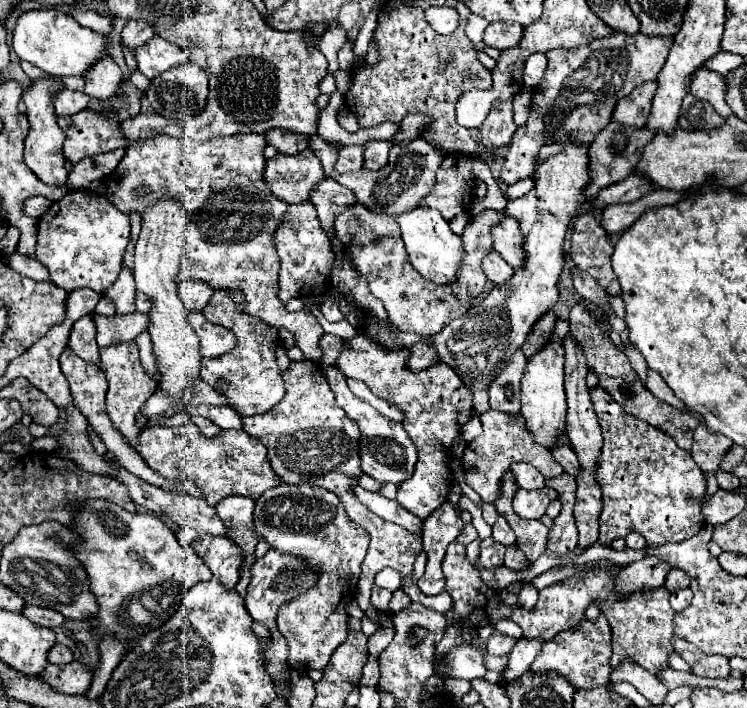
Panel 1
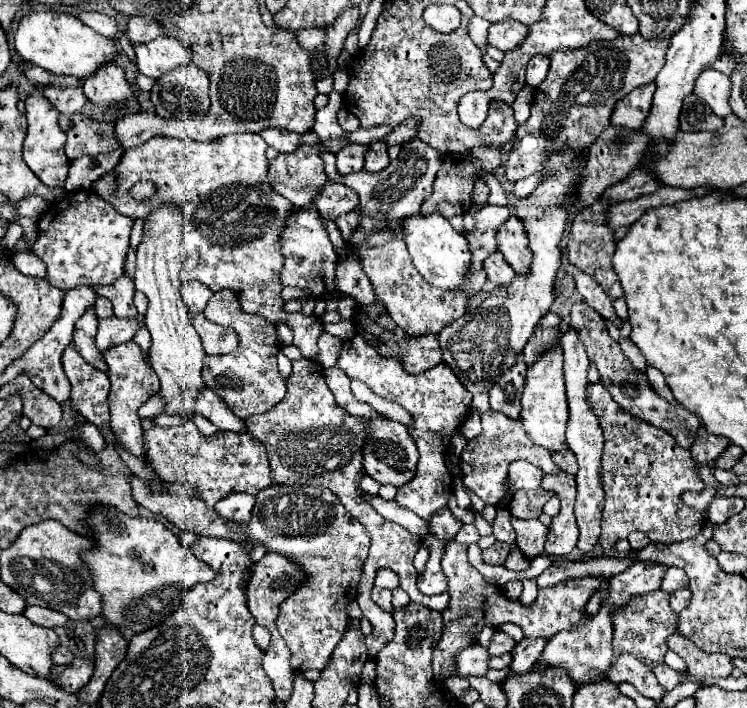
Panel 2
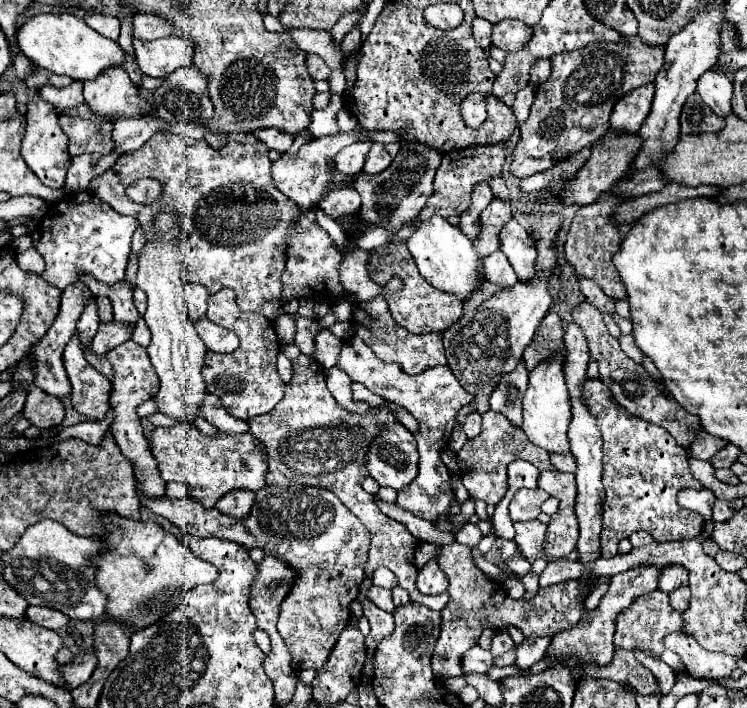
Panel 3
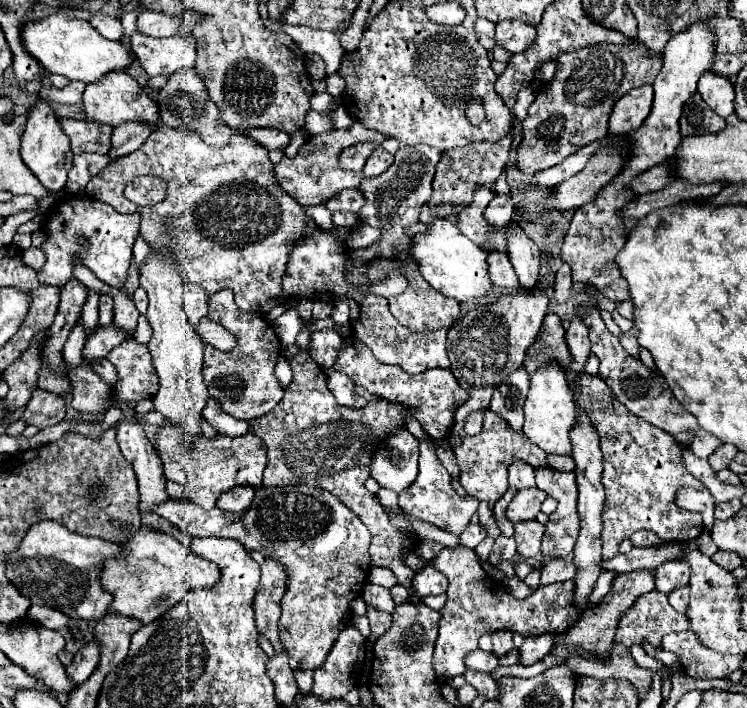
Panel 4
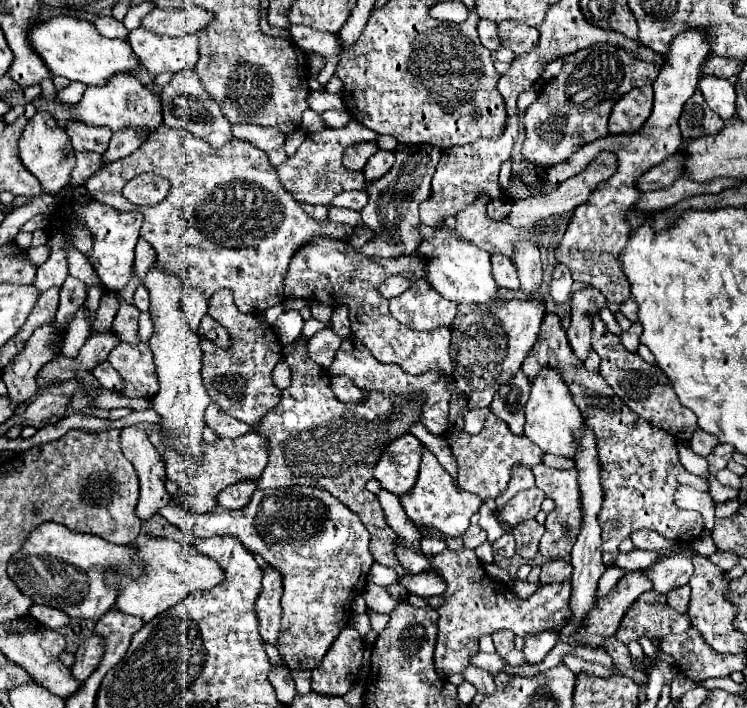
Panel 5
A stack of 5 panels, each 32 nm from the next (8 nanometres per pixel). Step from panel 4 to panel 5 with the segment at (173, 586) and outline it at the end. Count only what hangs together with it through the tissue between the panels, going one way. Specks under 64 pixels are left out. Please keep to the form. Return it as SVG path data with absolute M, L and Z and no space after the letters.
M138 536L134 546L138 548L138 558L146 564L146 570L148 570L146 576L142 576L138 582L132 582L124 576L120 580L116 580L114 574L108 574L108 582L118 584L122 588L114 606L120 612L140 616L144 622L152 620L160 612L178 604L186 594L208 592L226 580L226 574L220 568L220 564L216 560L200 554L194 546L180 546L176 540L152 538L152 536Z

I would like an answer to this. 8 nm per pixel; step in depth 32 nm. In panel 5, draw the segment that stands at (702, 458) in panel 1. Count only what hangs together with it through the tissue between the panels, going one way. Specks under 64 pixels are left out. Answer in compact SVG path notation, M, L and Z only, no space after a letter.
M698 430L692 440L690 440L690 448L698 454L698 456L708 456L712 452L712 448L718 444L716 436L704 432L704 430Z

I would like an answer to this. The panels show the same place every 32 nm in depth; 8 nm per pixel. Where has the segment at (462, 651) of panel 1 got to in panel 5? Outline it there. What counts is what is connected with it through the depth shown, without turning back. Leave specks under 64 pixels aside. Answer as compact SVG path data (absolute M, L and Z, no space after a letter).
M476 652L476 656L472 656L470 662L474 666L478 666L478 668L484 668L492 676L496 676L498 672L502 672L504 666L506 666L506 662L504 662L502 656L498 656L498 654L484 654L484 652Z

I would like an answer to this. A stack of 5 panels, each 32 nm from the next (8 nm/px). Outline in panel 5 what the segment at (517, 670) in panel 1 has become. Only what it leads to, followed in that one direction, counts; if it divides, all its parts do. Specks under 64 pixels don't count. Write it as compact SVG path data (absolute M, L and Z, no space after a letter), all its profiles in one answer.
M542 632L540 636L528 636L522 652L526 654L526 660L530 664L536 664L546 658L546 654L556 646L556 642L558 642L558 632Z

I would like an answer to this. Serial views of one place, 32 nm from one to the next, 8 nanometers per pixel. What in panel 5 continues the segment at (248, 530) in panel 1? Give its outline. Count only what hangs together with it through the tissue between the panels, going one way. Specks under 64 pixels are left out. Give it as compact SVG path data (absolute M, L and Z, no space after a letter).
M240 480L240 482L224 488L218 494L218 504L222 508L228 508L228 510L244 508L244 504L248 504L248 498L252 496L254 490L256 490L256 482L254 480Z

